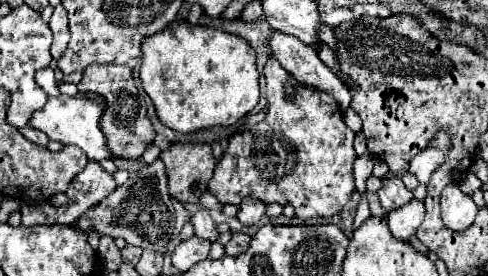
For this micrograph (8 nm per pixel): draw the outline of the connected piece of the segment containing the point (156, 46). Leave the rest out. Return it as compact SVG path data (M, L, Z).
M175 21L165 31L145 39L141 83L155 105L159 121L179 133L195 133L201 129L235 125L259 103L259 71L253 47L237 35L213 27L189 25L187 21Z

